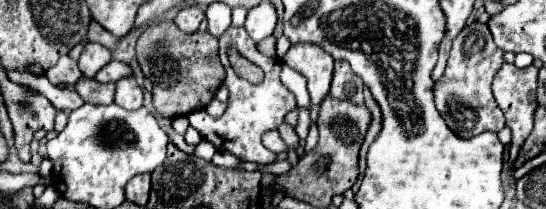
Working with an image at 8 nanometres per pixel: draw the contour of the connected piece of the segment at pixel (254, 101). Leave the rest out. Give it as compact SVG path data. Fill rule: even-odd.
M231 26L221 38L219 38L219 56L221 56L221 62L227 70L227 78L225 78L225 86L229 90L229 104L227 104L227 110L223 112L223 116L219 118L211 118L205 110L195 110L191 112L187 118L189 118L189 124L193 128L199 130L199 134L209 140L211 144L215 144L217 150L227 150L247 162L257 162L257 164L273 164L275 162L275 152L267 150L261 142L261 136L263 132L267 130L273 130L273 128L279 128L279 124L283 124L283 118L287 112L295 110L297 104L295 104L295 96L293 92L289 92L283 84L281 84L281 62L275 60L275 58L267 58L263 56L259 50L257 50L257 44L247 36L245 28L235 28ZM229 46L235 46L239 50L239 54L243 54L247 60L251 60L253 64L257 64L263 72L265 72L265 78L261 84L249 84L247 80L241 80L231 64L229 64L229 56L227 56L227 50Z

